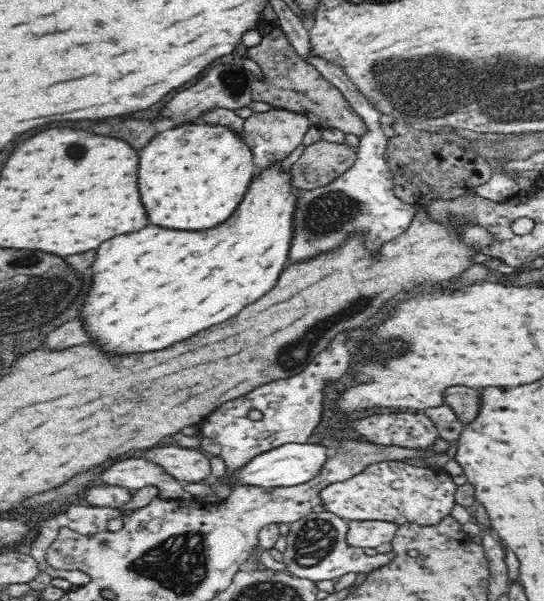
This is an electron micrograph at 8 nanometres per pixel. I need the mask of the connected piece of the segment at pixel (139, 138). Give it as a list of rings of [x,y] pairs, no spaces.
[[[121,120],[121,122],[91,122],[91,132],[93,134],[103,134],[103,136],[119,136],[121,140],[127,140],[133,148],[141,148],[151,140],[157,130],[153,124],[143,122],[143,120]]]

